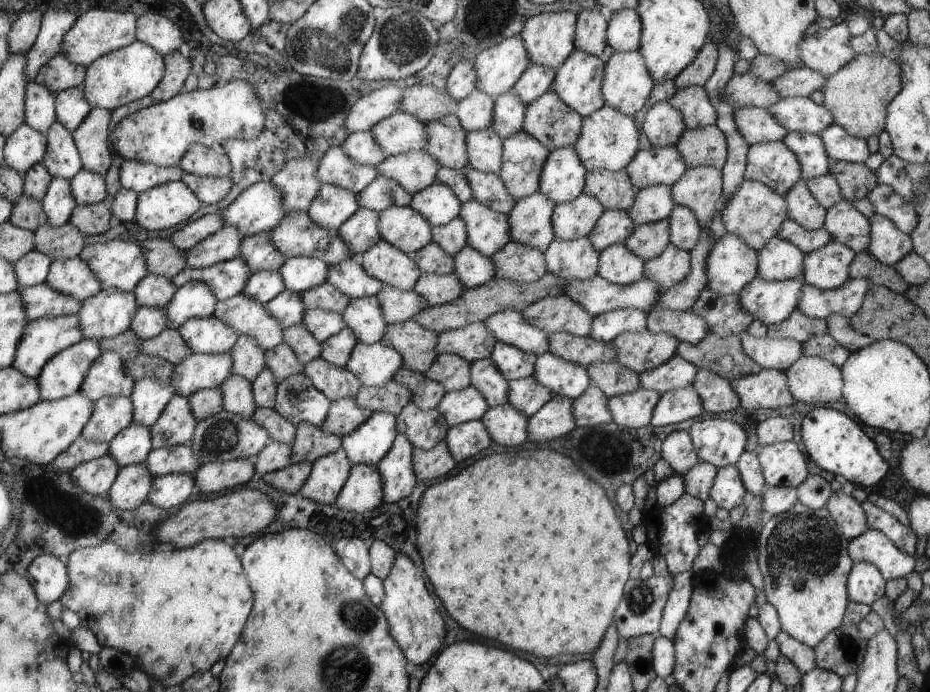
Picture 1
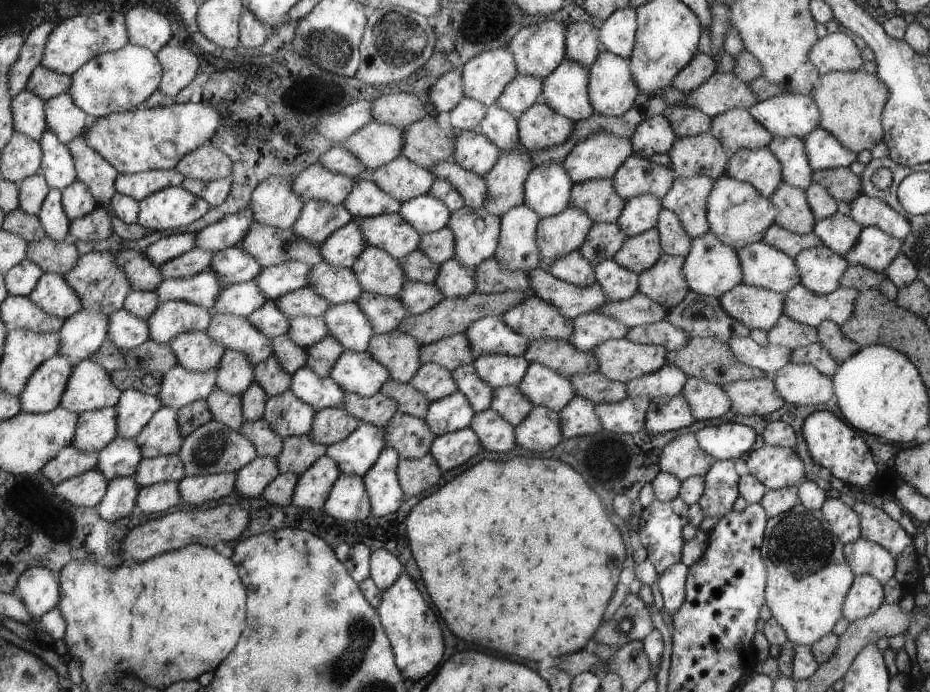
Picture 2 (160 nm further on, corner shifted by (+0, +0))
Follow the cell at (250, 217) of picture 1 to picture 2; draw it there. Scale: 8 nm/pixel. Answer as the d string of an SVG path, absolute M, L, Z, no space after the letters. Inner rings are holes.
M249 206L239 213L225 216L220 222L208 225L195 234L195 247L216 254L225 248L238 246L252 221L253 214Z

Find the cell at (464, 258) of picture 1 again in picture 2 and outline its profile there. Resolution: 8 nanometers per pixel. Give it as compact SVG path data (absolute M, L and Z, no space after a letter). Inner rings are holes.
M453 258L443 262L440 266L438 279L434 286L442 292L445 298L460 298L468 296L476 288L475 269L463 268Z

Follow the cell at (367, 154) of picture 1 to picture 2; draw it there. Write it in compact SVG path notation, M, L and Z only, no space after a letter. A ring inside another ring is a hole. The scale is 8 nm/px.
M334 145L328 152L322 154L317 162L331 173L349 176L353 180L366 178L367 181L370 176L368 170L364 172L365 166L351 152L340 146Z

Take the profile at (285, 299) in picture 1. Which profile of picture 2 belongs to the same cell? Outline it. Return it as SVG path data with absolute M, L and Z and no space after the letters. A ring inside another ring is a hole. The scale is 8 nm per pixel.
M267 300L247 318L270 340L287 334L289 317L276 306L275 301Z

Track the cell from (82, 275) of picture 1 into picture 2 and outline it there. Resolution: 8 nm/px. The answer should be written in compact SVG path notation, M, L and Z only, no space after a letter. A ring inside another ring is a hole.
M43 272L28 298L64 322L83 308L80 296L66 281L66 277L56 273Z

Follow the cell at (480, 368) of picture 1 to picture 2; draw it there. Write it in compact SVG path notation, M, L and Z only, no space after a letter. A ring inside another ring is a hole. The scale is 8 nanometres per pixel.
M472 365L459 366L452 372L452 376L458 382L458 392L466 396L468 404L476 414L490 409L494 389L478 378Z

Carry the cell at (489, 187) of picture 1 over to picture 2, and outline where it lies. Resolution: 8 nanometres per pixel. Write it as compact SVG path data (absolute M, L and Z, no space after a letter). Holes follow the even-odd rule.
M452 160L439 162L431 171L436 179L454 186L470 208L479 209L484 201L489 200L485 180L476 173L464 170Z

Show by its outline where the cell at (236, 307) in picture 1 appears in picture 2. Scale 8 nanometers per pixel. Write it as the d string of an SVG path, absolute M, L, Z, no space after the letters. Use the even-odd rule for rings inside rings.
M224 313L211 317L211 326L205 332L213 341L225 346L225 350L235 350L243 354L254 365L270 358L274 352L271 340L262 334L247 317L239 317L232 313Z

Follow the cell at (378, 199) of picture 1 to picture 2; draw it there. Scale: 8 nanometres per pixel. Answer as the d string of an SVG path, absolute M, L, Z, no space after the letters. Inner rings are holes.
M361 180L343 200L343 205L354 219L363 220L381 214L397 213L401 202L380 190L374 181Z

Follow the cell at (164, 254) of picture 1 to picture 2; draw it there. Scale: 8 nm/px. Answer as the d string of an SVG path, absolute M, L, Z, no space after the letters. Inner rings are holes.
M121 250L116 254L116 262L123 269L134 291L155 291L164 280L159 267L153 265L142 252Z

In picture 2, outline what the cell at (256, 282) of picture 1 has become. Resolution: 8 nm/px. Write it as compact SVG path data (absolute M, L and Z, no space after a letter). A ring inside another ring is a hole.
M252 279L222 289L208 310L210 310L212 317L224 313L247 317L258 310L266 301L267 298L260 292L256 281Z

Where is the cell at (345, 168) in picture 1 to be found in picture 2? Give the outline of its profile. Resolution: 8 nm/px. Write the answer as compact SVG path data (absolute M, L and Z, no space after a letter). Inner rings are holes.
M316 162L295 175L291 188L304 203L316 201L338 206L343 204L355 184L353 178L331 173Z

